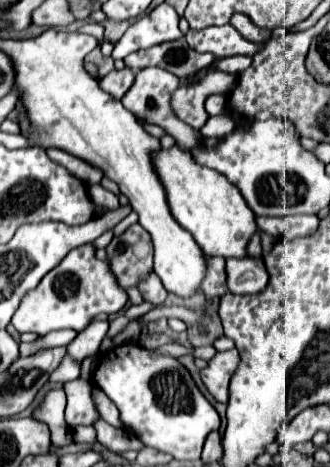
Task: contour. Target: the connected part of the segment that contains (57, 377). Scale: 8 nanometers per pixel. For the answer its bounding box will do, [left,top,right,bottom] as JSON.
[51,356,81,384]

